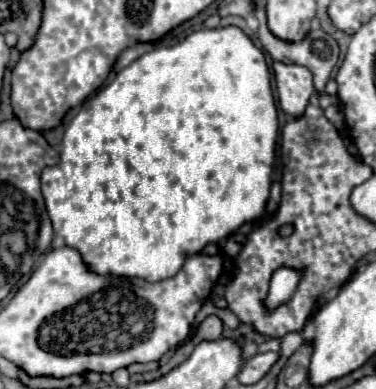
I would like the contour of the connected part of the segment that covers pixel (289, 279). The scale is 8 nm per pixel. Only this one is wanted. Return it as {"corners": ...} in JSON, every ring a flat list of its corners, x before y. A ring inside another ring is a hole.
{"corners":[[277,268,271,276,271,282,269,282,269,292,267,292,267,298,265,298,265,308,267,310,275,310,283,304,287,304,297,286,299,286,299,280,301,280,301,270,291,270,291,268]]}

